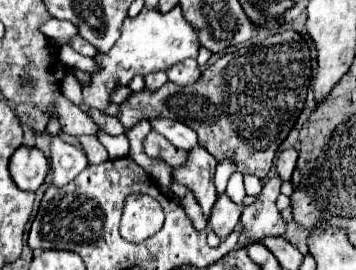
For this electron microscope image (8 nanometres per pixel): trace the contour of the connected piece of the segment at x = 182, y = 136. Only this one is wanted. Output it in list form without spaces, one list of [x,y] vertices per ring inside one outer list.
[[[156,117],[150,121],[152,129],[158,131],[160,135],[164,135],[172,145],[176,145],[178,149],[190,151],[194,145],[198,145],[196,135],[190,127],[186,127],[180,121],[172,121],[172,119],[164,119],[164,117]]]

